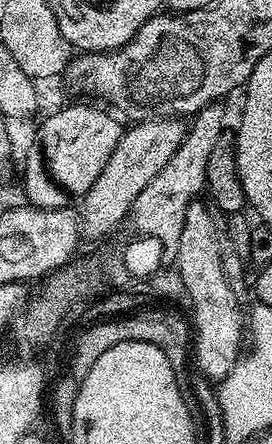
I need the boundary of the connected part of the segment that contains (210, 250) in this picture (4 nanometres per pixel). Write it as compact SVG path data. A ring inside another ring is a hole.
M199 199L191 201L185 213L177 255L173 259L176 271L187 288L187 301L193 311L194 366L206 379L220 381L227 377L241 356L245 339L245 315L223 274L218 245L219 229L215 227L212 210L201 202Z

